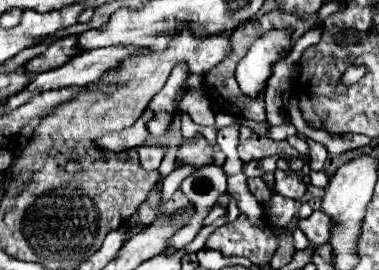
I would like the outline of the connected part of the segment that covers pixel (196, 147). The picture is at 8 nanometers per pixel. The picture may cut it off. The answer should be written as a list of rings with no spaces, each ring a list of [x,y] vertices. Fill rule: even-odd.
[[[200,138],[200,140],[194,140],[192,144],[184,144],[180,148],[178,160],[182,160],[184,166],[192,164],[196,168],[204,168],[204,166],[212,164],[212,154],[214,154],[214,148],[206,142],[206,138]]]

